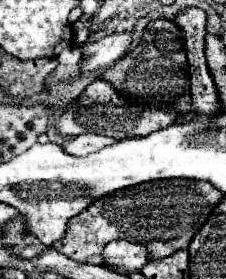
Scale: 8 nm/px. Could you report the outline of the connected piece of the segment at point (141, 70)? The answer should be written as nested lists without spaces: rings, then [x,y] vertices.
[[[151,20],[135,50],[127,52],[109,70],[105,70],[101,74],[101,80],[109,82],[127,102],[139,104],[141,108],[177,110],[179,118],[183,118],[191,110],[189,68],[185,48],[181,46],[181,32],[171,20]]]

